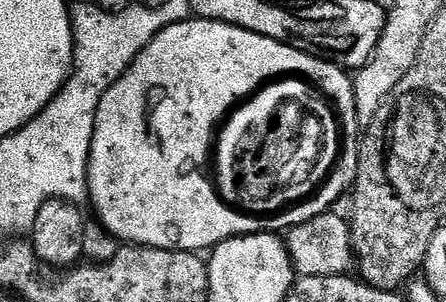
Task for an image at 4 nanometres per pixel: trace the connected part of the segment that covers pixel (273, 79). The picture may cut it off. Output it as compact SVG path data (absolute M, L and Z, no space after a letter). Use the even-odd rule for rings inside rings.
M190 18L164 28L137 55L123 75L109 87L107 94L103 94L103 102L99 102L99 110L95 114L95 134L91 138L91 154L89 155L89 199L91 208L95 210L93 212L96 218L119 241L129 246L138 244L144 248L162 248L163 250L201 254L206 250L216 248L218 244L233 236L239 236L239 208L231 208L231 204L239 204L239 162L241 162L239 152L241 150L257 150L261 130L265 128L263 124L267 122L267 116L271 116L275 106L281 102L281 98L273 98L273 96L283 96L285 84L293 84L297 88L297 90L293 90L293 98L301 100L303 104L309 104L315 112L321 114L323 124L327 128L325 130L327 132L325 162L327 162L327 156L331 156L331 152L337 154L337 148L341 148L341 142L359 142L353 82L350 73L333 61L322 60L320 56L312 56L310 52L300 52L297 48L287 46L275 38L263 38L263 34L255 34L251 30L243 30L239 26L224 24L222 20ZM299 86L305 88L305 96L299 96ZM219 176L227 176L227 178L237 176L237 182L235 180L221 182Z

